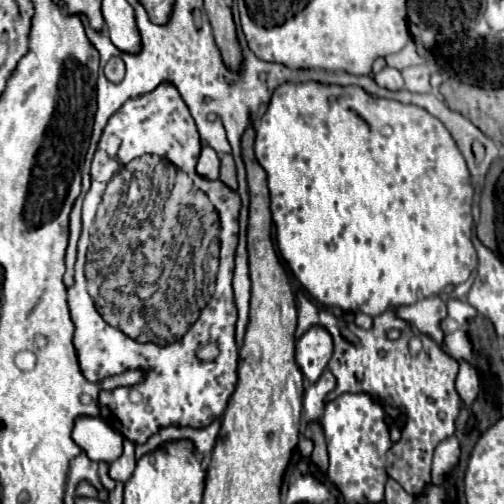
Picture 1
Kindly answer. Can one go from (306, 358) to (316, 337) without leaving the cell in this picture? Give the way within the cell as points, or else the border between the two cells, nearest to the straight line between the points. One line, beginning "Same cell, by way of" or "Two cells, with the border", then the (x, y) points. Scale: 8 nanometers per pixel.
Same cell, by way of (302, 344)

